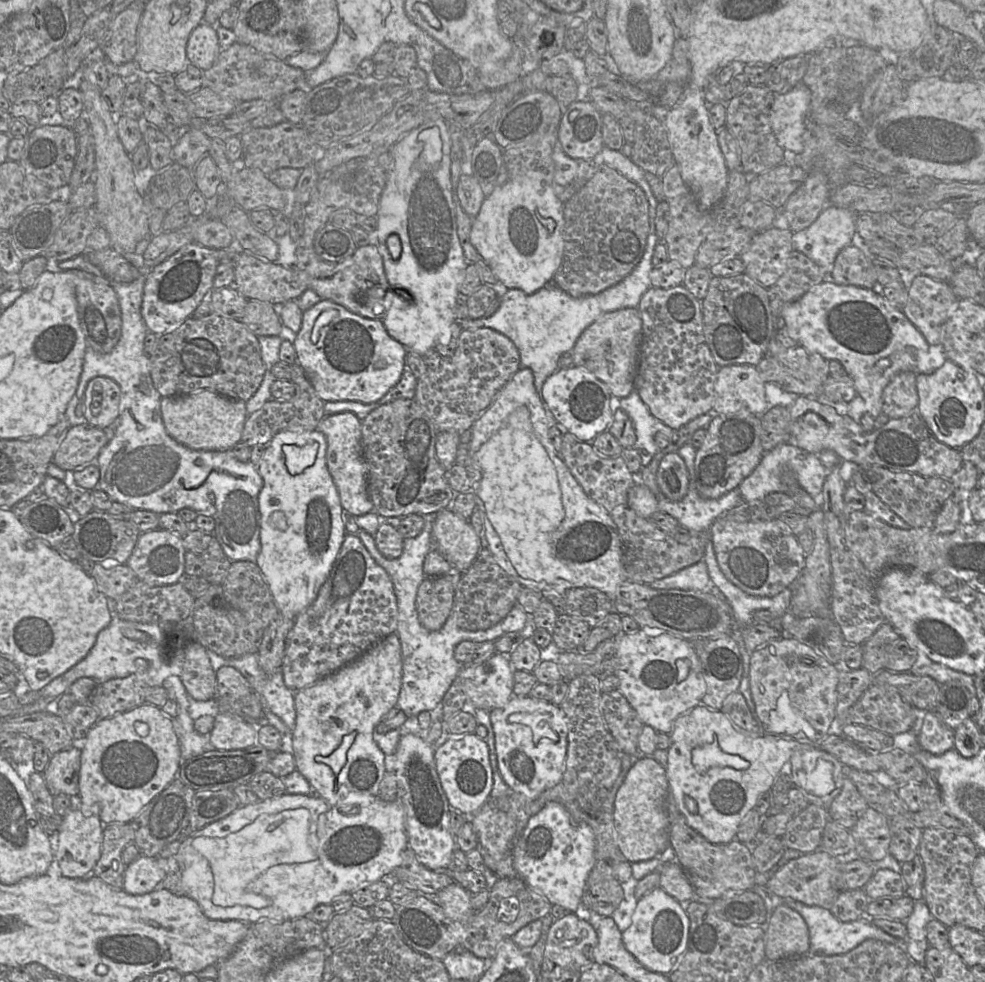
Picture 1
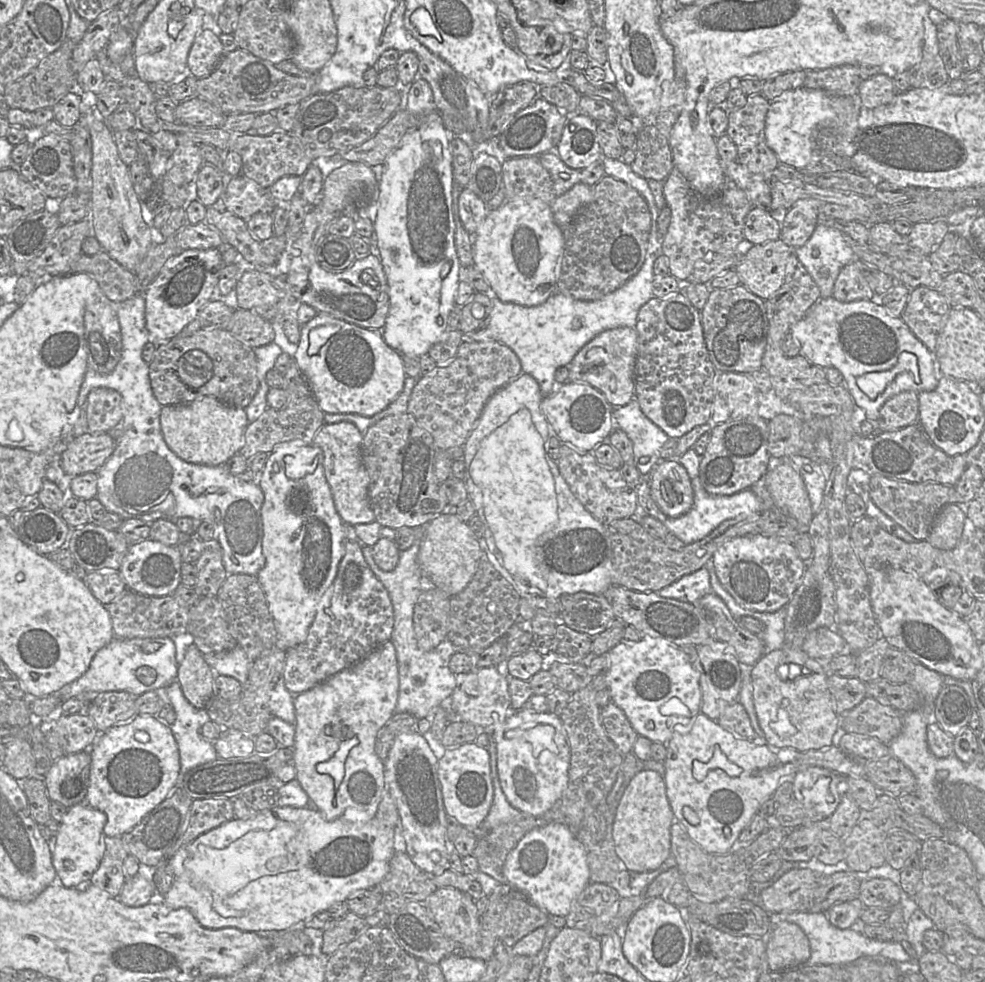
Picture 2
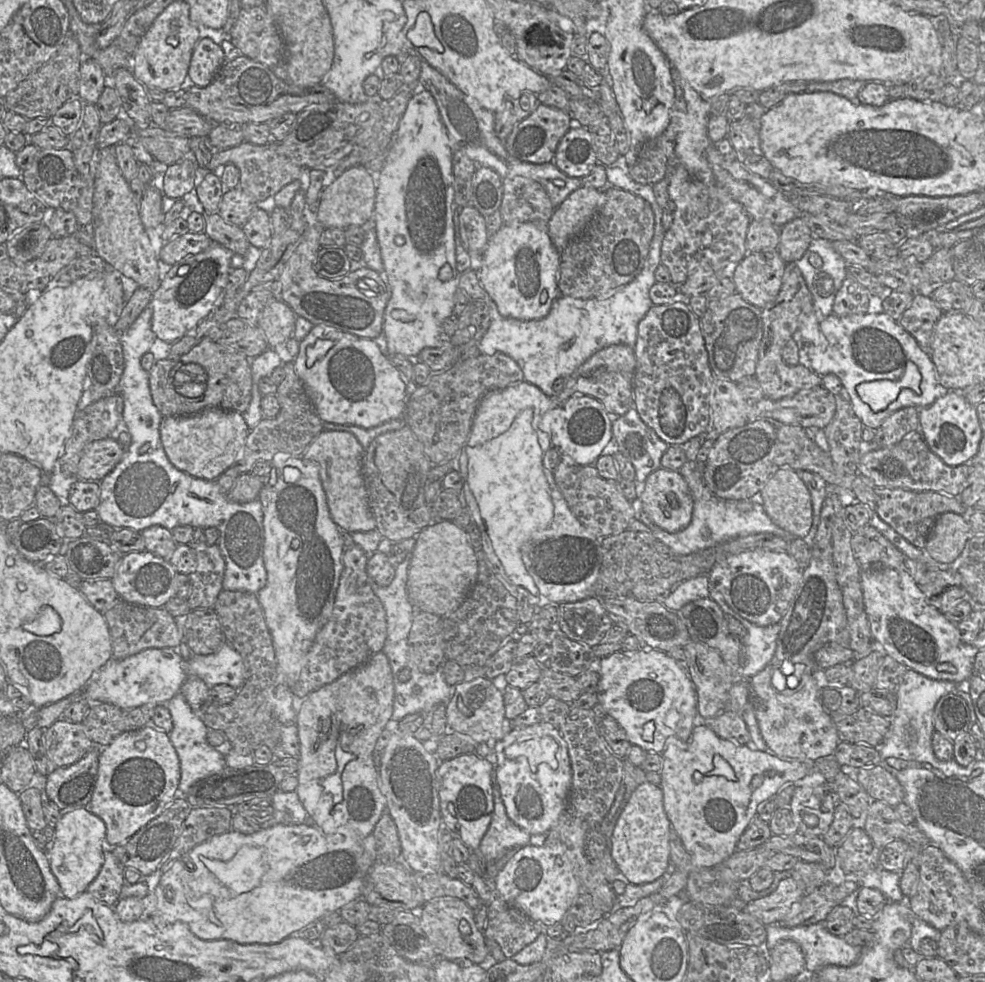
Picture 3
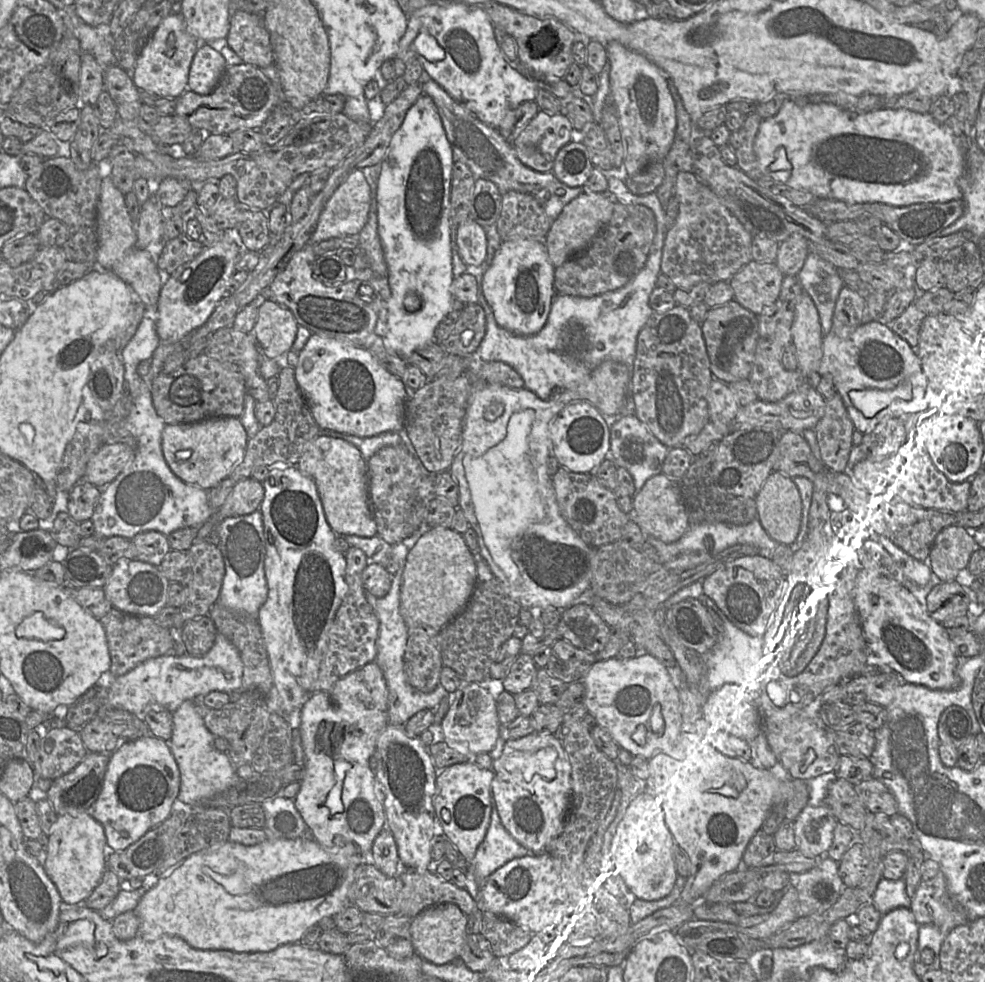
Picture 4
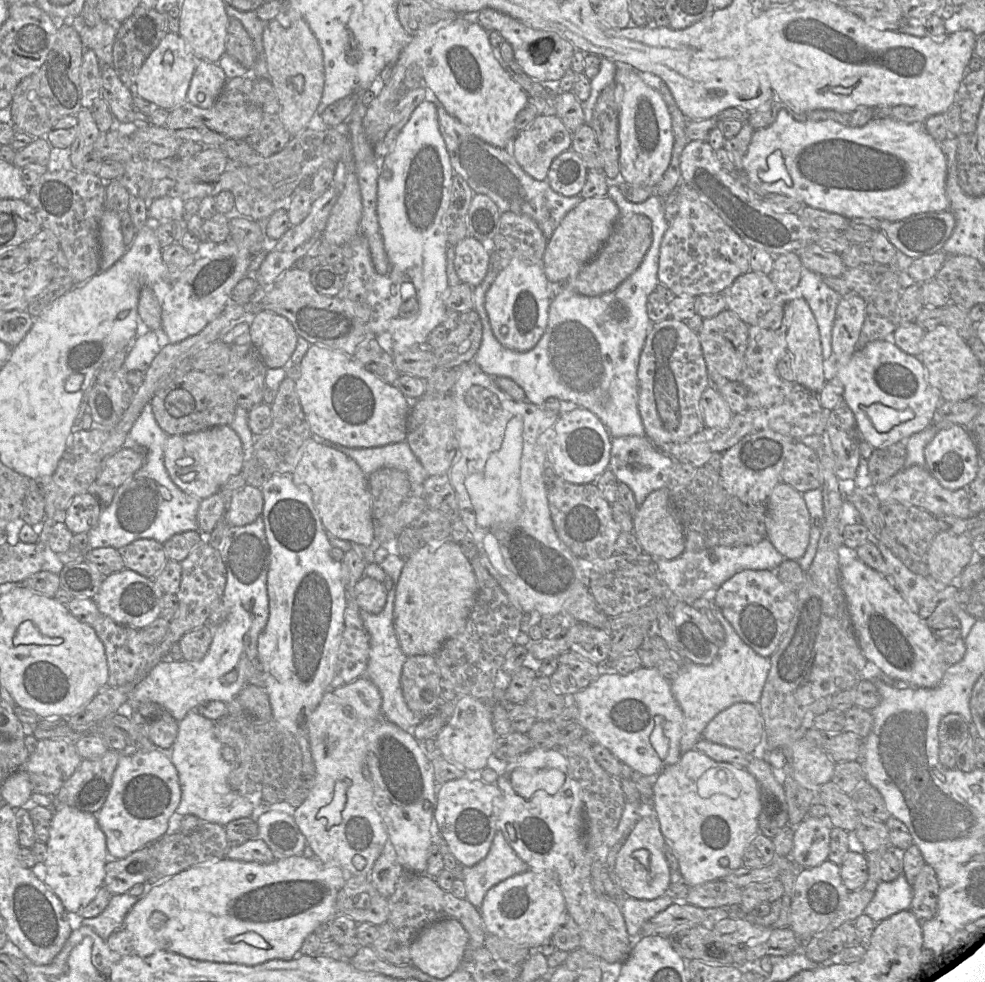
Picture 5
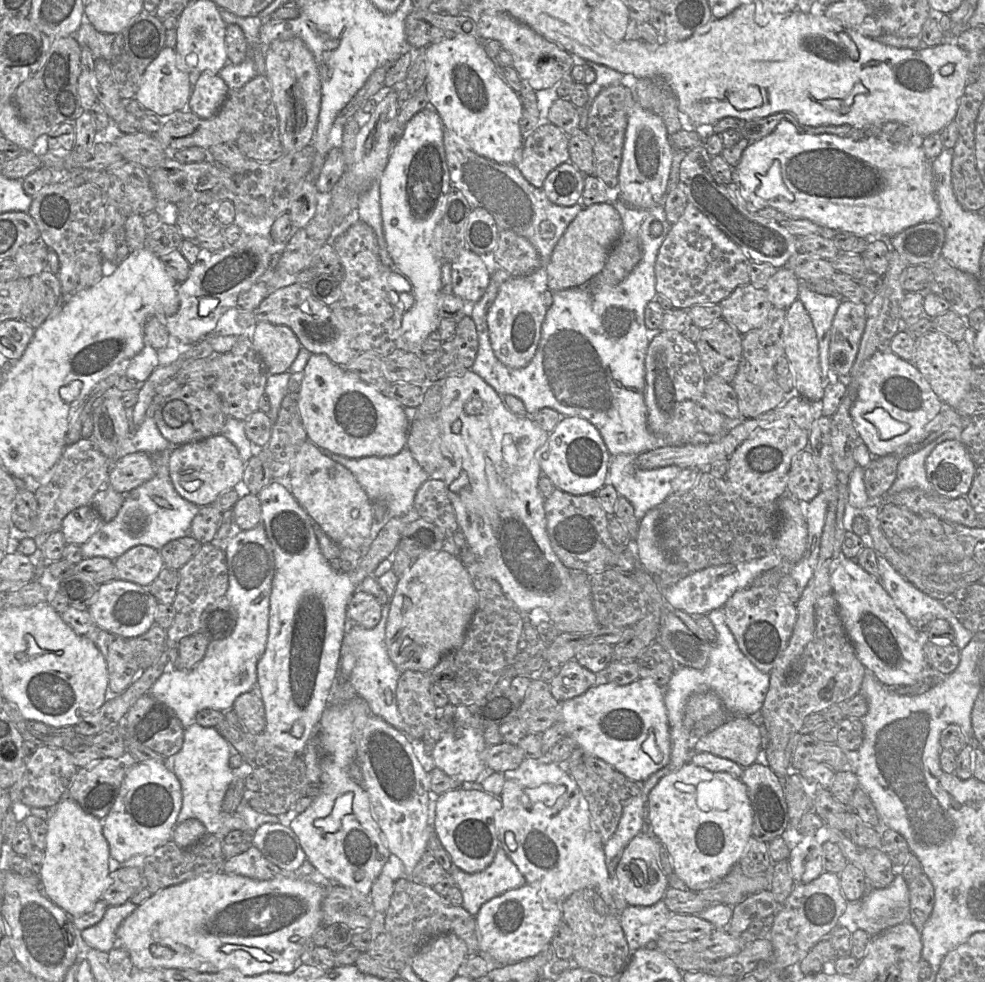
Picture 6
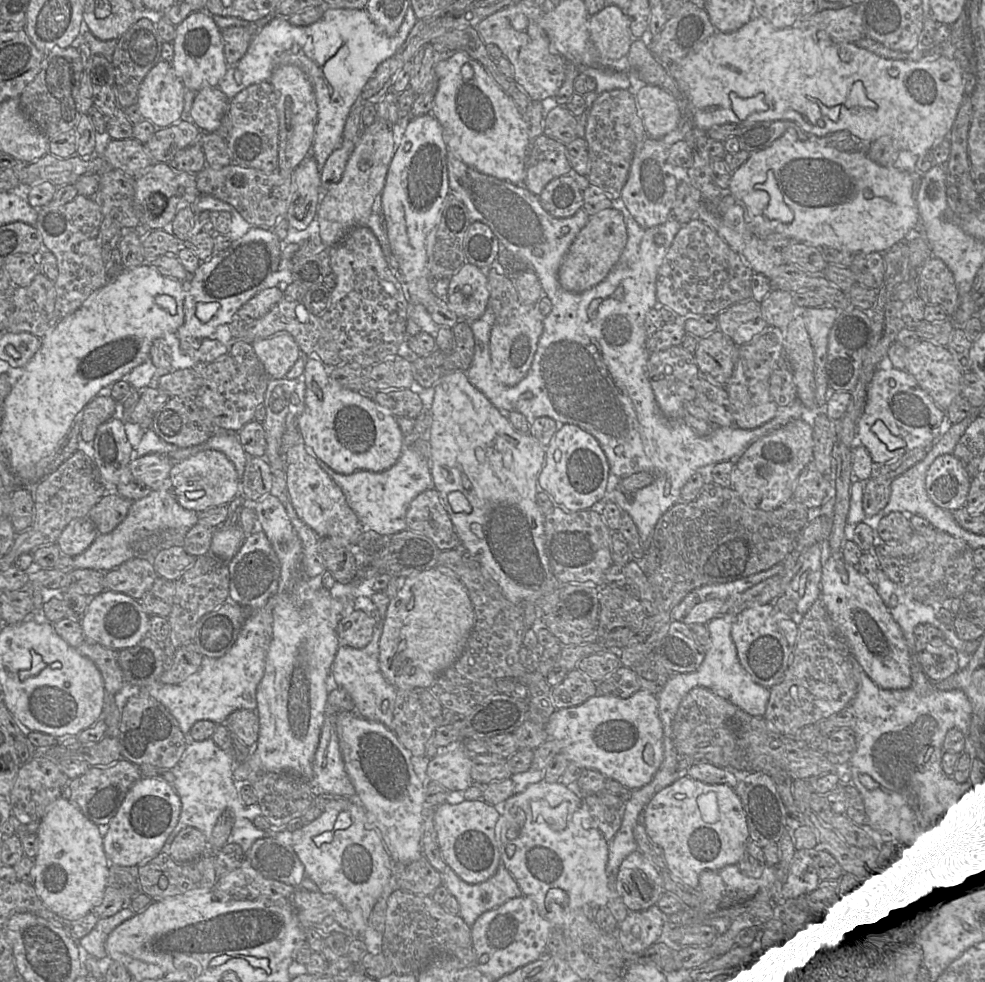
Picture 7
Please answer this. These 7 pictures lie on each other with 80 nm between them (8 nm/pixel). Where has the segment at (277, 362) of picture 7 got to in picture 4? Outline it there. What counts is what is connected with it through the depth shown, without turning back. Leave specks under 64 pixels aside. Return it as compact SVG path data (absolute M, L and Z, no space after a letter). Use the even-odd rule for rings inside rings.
M261 298L253 335L264 356L276 359L288 353L295 342L298 323L286 307L267 298Z

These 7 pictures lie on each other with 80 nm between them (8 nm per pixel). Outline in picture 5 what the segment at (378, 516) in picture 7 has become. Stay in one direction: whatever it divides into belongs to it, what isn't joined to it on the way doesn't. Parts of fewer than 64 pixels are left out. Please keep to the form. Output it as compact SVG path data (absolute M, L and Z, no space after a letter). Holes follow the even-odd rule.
M406 440L380 447L336 448L352 458L367 477L378 469L394 468L408 476L411 490L421 488L428 477Z

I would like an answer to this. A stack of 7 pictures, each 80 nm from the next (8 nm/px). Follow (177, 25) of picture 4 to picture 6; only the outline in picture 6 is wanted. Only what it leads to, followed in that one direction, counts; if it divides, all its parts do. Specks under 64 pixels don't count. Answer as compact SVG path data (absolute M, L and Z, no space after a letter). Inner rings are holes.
M164 46L146 68L136 99L158 117L185 109L192 93L189 74L177 67L175 48Z

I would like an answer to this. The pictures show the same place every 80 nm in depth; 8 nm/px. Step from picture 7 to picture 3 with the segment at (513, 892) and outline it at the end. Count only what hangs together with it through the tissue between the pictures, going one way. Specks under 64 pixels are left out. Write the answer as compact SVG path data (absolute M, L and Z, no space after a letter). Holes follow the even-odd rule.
M495 752L488 756L492 764L493 813L489 827L483 836L478 851L489 862L510 857L513 852L530 843L528 833L523 831L507 816L496 778L497 759Z

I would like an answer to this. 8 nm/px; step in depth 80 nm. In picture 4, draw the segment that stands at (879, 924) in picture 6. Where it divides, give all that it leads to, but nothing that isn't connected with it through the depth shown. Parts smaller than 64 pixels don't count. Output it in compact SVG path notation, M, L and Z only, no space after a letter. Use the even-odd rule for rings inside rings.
M904 876L897 880L882 877L871 903L881 915L899 907L910 908L911 898L906 892Z

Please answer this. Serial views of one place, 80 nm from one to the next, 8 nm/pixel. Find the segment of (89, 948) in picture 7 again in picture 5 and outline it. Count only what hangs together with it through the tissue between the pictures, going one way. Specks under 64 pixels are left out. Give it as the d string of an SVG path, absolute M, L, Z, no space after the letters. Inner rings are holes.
M129 893L113 895L108 906L101 914L91 919L80 920L83 926L90 927L103 940L106 940L118 929L132 907L140 898Z

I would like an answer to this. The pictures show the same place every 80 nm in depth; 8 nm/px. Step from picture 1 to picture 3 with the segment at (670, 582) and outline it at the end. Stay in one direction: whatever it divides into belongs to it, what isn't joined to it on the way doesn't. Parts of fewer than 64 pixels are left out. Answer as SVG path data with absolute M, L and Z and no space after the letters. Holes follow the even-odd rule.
M701 574L677 584L662 599L669 610L679 611L691 601L710 597L710 582L707 574Z

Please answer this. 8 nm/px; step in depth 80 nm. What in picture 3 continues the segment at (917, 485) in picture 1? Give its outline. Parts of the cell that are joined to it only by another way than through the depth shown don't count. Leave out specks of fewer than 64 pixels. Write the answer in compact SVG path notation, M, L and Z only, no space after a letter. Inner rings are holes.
M875 487L874 490L877 496L876 513L879 517L912 545L921 550L924 550L938 516L945 512L954 512L963 516L965 512L965 507L958 497L942 492L915 492L902 488L889 489L883 487Z

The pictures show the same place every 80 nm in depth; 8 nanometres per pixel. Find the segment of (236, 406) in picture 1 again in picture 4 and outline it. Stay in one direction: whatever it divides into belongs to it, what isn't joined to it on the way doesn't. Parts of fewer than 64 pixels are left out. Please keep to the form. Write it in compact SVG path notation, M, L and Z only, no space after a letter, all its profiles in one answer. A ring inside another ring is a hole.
M239 417L209 418L191 424L166 424L162 452L172 472L182 481L210 490L227 478L243 459L248 436Z

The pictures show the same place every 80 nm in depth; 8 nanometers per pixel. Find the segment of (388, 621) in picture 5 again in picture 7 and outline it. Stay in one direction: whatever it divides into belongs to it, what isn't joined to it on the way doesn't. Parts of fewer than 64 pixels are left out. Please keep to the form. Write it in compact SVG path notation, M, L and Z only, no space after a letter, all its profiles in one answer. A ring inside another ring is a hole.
M379 615L370 642L361 649L340 646L331 668L333 683L344 688L351 696L357 714L382 723L392 730L393 711L398 688L389 683L379 667L379 644L384 620Z

